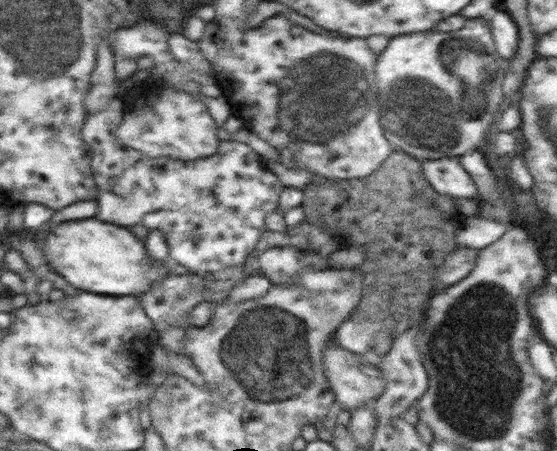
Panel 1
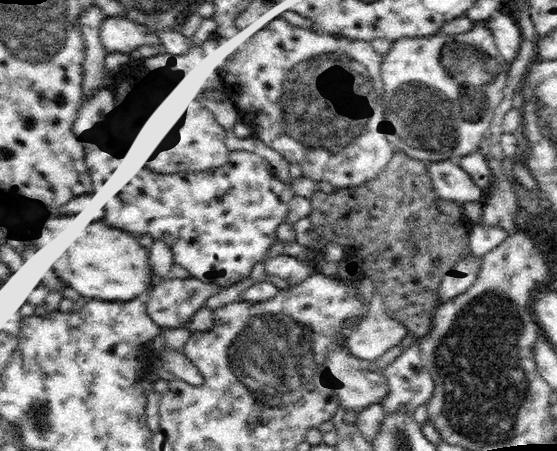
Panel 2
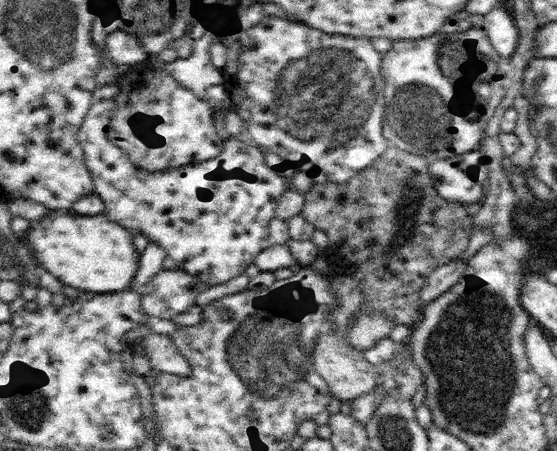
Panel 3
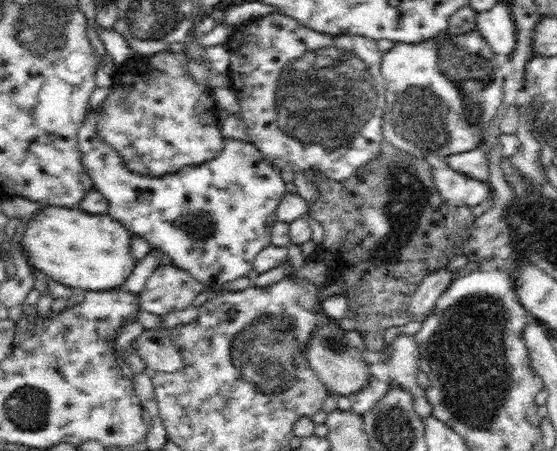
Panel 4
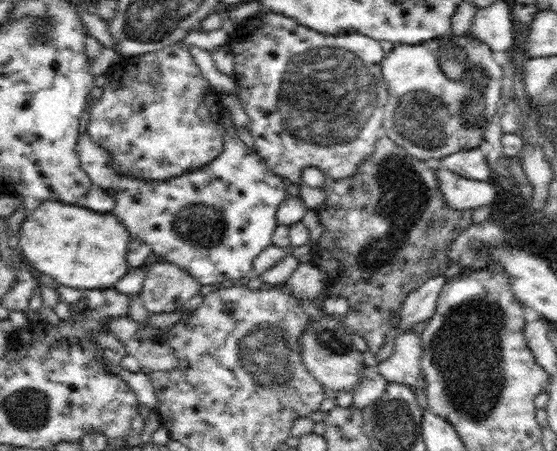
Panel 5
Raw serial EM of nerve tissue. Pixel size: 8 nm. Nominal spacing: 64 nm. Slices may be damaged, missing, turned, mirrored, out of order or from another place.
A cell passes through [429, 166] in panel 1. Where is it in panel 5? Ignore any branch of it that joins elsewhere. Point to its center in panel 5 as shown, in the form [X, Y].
[460, 193]

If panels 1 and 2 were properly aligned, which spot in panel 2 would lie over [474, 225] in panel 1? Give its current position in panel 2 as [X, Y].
[478, 229]

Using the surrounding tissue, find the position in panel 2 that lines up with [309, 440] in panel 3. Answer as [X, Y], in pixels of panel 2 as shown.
[314, 445]

